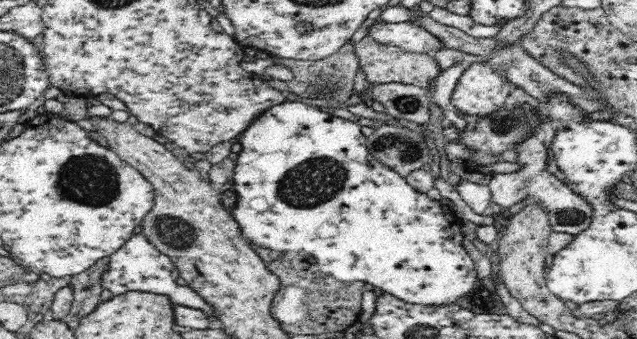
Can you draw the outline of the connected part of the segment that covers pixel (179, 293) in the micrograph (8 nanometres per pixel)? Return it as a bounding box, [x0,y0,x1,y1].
[102,234,214,316]

